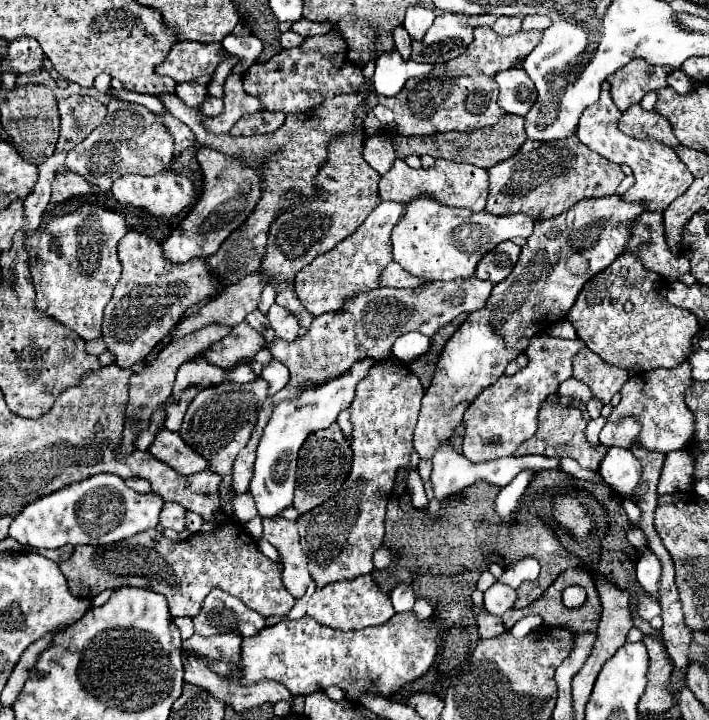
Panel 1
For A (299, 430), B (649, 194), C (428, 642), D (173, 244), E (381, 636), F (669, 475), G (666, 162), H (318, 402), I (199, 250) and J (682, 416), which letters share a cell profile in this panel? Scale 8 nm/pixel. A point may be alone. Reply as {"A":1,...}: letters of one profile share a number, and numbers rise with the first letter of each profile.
{"A":1,"B":2,"C":3,"D":4,"E":3,"F":5,"G":2,"H":1,"I":4,"J":6}

